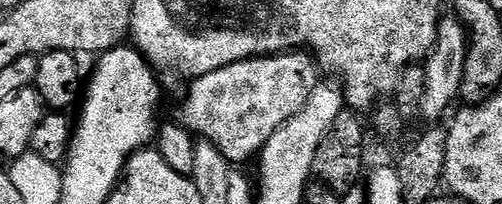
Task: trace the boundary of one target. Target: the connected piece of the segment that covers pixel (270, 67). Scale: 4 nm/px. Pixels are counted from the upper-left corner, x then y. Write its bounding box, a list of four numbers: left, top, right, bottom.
[180,50,319,166]

